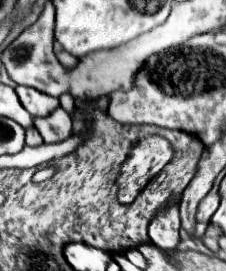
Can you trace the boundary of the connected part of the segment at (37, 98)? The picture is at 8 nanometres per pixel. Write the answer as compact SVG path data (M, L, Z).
M18 85L16 95L18 95L20 103L24 105L24 109L34 117L46 117L48 113L52 113L52 109L56 109L60 105L56 97L44 95L44 93L40 93L32 87L26 87L26 85Z

